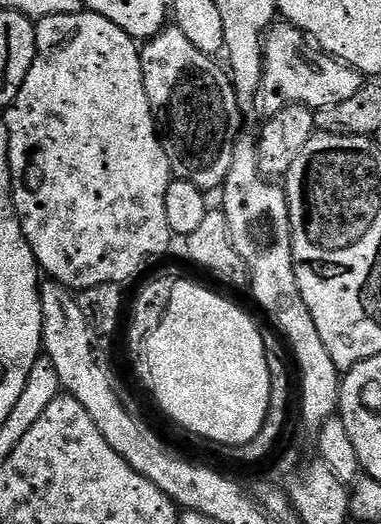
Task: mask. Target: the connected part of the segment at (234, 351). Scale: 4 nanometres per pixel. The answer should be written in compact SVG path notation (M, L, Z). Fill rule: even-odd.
M181 279L169 317L149 345L153 377L157 377L151 393L162 411L187 432L217 445L246 445L267 419L269 358L256 323L239 306L191 279Z

